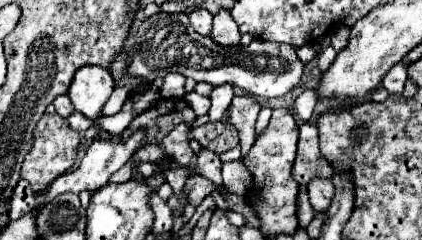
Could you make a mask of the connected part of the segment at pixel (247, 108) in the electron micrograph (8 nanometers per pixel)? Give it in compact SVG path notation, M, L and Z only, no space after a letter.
M233 96L229 122L239 132L241 156L245 156L249 152L249 148L253 146L253 142L255 142L255 120L257 120L259 110L261 110L261 106L255 98L251 98L251 96Z

